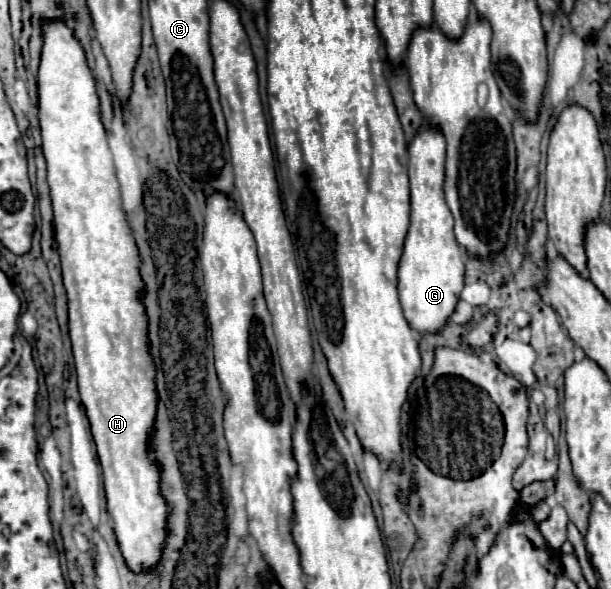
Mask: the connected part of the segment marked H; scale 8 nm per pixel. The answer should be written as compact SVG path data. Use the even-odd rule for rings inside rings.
M58 19L44 23L44 47L42 47L42 61L40 61L40 73L38 73L38 97L40 97L40 127L42 127L42 149L44 149L44 157L48 163L48 185L50 185L50 195L52 195L52 207L54 207L54 235L56 235L56 243L58 243L58 253L60 253L60 261L62 261L62 277L64 277L64 287L68 293L68 313L70 313L70 339L72 339L72 351L74 351L74 361L76 361L76 371L78 375L78 389L80 389L80 399L82 405L86 409L90 427L92 427L92 435L94 435L94 443L98 449L98 459L100 459L100 467L102 467L102 475L104 475L104 487L106 487L106 499L108 499L108 513L112 517L114 523L114 533L118 537L118 545L120 551L126 559L126 565L140 573L146 571L146 567L150 567L150 563L158 563L158 547L162 547L162 539L166 537L166 515L168 515L168 507L166 501L162 499L162 495L158 495L158 467L154 467L154 459L150 459L150 455L146 455L146 435L150 435L150 423L154 423L154 411L156 411L156 387L154 387L154 365L148 353L148 323L144 317L144 307L142 303L138 303L138 291L142 289L142 283L138 283L138 267L140 267L140 259L138 259L138 249L134 243L134 235L126 223L124 211L122 211L122 201L120 201L120 183L116 177L116 169L114 169L114 161L112 161L112 153L108 147L108 137L104 131L104 125L100 121L100 111L98 111L98 93L96 93L96 83L94 77L90 75L90 69L86 65L86 57L82 51L82 45L78 43L78 39L74 39L74 33Z

